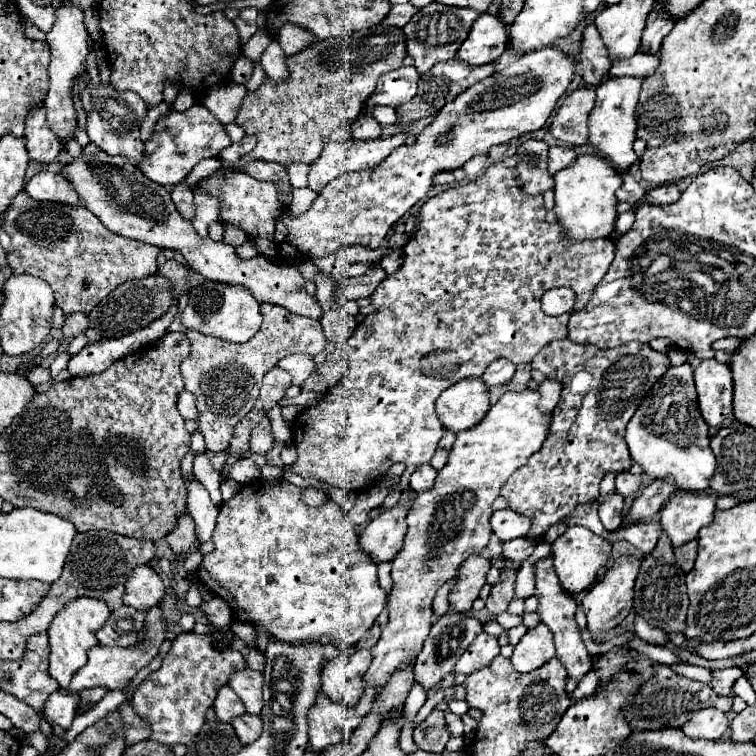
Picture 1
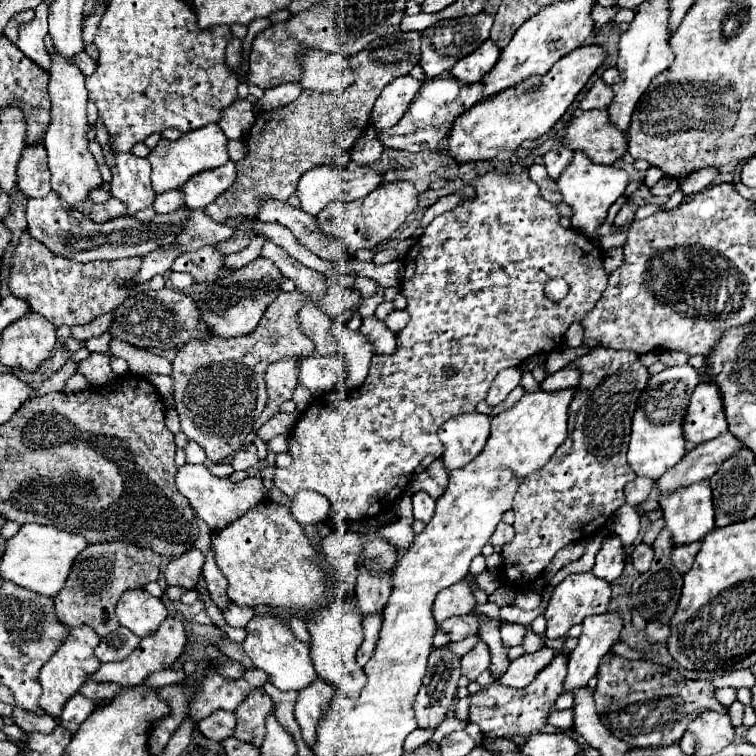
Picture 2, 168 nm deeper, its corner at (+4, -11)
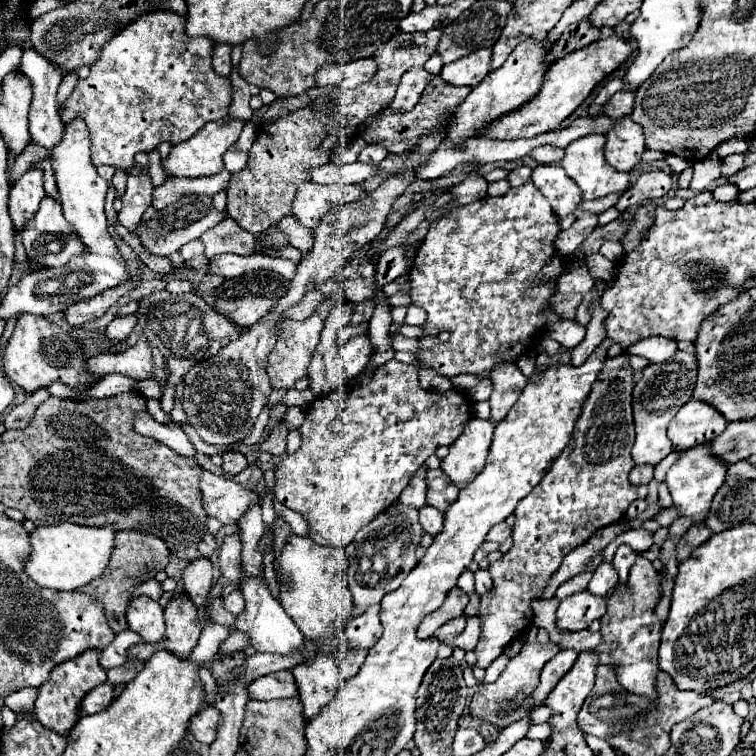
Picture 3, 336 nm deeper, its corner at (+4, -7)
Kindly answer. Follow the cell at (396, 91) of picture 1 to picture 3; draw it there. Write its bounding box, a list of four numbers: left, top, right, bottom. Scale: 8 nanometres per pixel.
[390,68,430,112]

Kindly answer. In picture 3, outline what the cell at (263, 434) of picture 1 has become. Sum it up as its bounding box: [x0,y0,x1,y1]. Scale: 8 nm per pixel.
[222,452,248,476]

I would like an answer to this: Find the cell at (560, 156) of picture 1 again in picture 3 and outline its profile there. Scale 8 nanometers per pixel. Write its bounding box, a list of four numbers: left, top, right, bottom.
[530,146,564,164]

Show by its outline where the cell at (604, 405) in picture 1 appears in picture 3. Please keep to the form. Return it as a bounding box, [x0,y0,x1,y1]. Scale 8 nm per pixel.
[474,352,636,668]

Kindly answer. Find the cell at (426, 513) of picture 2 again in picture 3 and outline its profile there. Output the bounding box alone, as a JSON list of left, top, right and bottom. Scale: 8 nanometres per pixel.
[420,504,444,536]

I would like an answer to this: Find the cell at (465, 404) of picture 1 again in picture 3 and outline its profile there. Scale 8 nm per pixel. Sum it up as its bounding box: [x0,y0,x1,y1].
[440,418,494,488]

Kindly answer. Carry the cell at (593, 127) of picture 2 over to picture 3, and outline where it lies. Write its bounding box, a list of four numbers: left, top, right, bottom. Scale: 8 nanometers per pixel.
[604,116,644,172]

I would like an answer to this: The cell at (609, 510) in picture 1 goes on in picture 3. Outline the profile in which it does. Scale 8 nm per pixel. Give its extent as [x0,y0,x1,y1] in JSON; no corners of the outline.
[588,562,618,596]

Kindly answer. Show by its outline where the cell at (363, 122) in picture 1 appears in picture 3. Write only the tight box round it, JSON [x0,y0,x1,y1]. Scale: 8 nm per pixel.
[358,144,388,164]

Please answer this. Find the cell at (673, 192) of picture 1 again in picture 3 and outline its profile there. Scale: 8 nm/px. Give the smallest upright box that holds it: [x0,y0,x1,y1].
[720,154,744,178]

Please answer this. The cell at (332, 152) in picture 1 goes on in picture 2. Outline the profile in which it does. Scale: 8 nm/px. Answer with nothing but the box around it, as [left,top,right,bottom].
[296,164,382,216]

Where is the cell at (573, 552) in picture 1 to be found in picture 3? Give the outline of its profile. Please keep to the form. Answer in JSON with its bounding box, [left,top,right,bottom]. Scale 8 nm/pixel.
[556,590,606,632]

